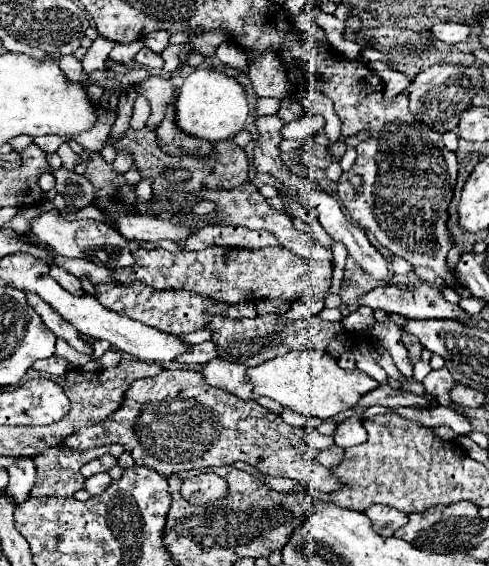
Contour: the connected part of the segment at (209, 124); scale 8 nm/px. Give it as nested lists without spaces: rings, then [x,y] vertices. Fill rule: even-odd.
[[[195,69],[179,89],[177,125],[183,131],[197,135],[205,141],[221,141],[221,139],[235,137],[245,127],[247,113],[249,107],[247,107],[243,85],[235,77],[229,77],[221,71]]]

